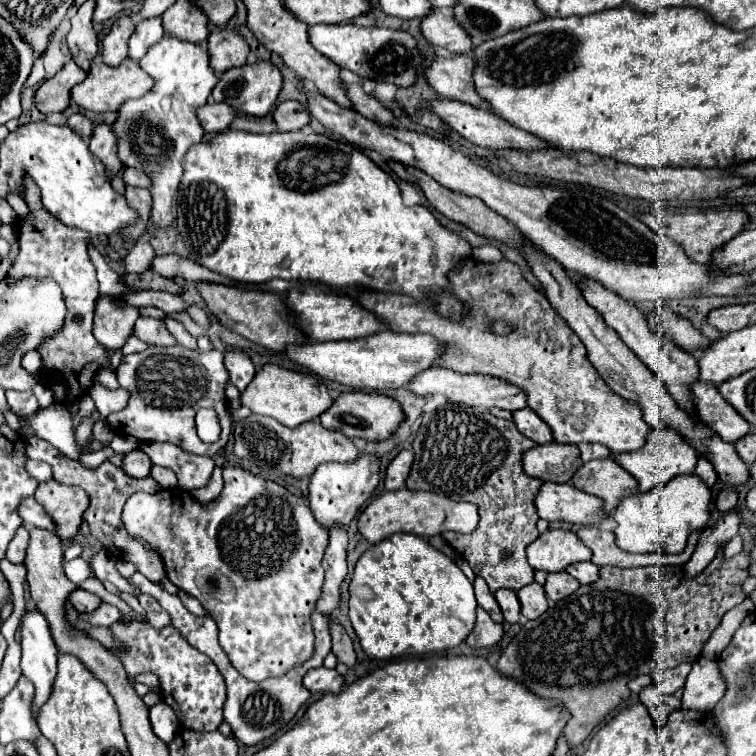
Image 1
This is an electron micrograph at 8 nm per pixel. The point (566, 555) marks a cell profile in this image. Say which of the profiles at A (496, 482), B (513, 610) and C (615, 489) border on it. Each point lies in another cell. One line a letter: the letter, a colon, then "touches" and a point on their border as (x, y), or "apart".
A: touches (526, 555)
B: apart
C: apart

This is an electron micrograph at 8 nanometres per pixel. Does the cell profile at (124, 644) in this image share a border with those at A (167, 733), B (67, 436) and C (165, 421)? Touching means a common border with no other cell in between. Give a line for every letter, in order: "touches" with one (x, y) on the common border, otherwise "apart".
A: touches (173, 711)
B: apart
C: apart

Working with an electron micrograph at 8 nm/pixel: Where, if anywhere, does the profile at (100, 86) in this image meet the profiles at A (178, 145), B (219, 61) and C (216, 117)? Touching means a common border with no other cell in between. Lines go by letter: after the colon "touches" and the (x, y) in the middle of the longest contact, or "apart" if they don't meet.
A: touches (146, 91)
B: apart
C: apart

